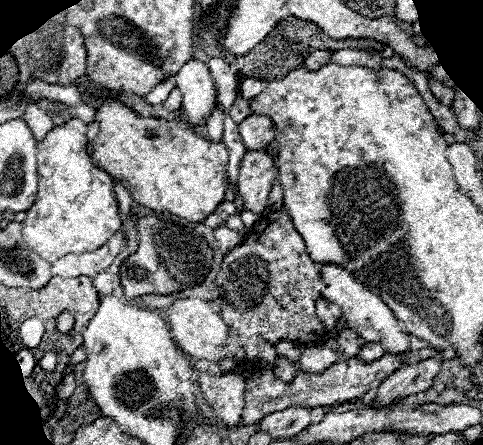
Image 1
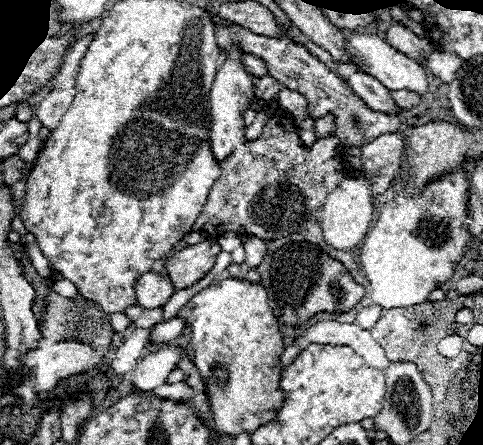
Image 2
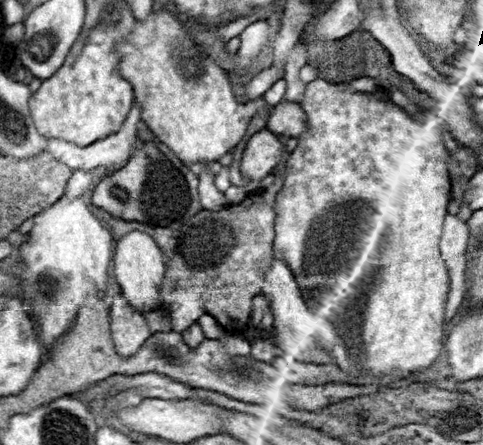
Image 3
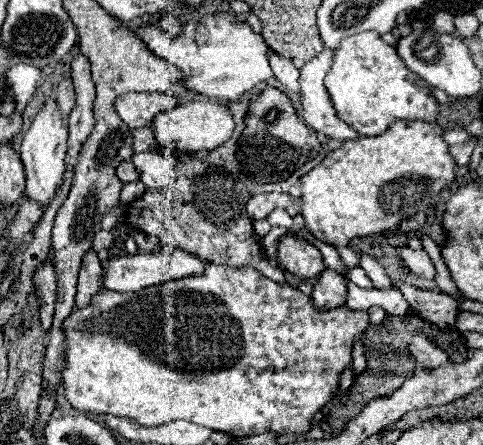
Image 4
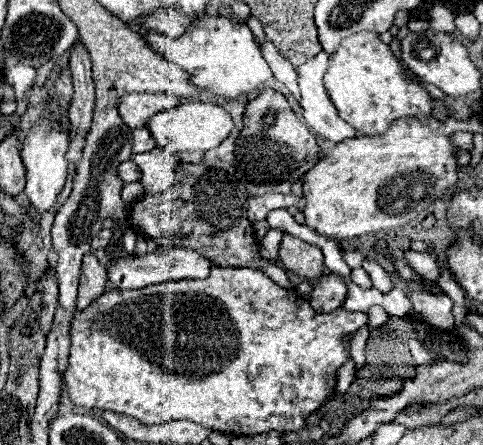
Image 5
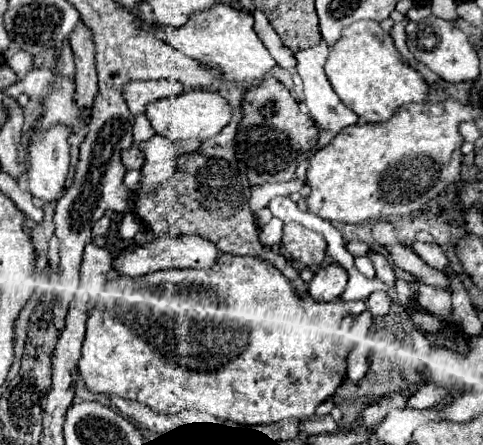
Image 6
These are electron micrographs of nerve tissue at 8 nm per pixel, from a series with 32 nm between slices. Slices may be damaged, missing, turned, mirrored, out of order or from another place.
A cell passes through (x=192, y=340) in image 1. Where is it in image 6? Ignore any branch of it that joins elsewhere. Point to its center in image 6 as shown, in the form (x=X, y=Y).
(x=196, y=114)

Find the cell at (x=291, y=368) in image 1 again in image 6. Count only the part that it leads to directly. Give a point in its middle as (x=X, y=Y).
(x=132, y=159)

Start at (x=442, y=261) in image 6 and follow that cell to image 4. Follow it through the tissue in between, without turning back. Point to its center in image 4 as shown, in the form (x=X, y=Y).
(x=417, y=261)

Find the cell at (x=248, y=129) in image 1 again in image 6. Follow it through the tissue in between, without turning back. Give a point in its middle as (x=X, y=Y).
(x=328, y=285)

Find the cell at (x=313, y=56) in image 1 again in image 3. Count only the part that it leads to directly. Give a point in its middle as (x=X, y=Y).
(x=365, y=83)

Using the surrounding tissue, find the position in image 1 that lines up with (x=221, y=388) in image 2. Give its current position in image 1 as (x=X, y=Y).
(x=139, y=125)

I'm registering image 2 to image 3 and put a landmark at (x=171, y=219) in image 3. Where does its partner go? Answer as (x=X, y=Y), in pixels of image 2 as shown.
(x=298, y=244)

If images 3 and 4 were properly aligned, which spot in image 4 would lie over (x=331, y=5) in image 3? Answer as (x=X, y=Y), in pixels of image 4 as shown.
(x=441, y=342)

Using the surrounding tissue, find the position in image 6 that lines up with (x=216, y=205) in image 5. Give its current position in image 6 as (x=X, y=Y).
(x=218, y=193)

